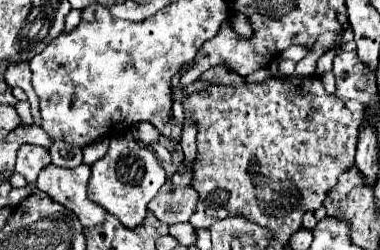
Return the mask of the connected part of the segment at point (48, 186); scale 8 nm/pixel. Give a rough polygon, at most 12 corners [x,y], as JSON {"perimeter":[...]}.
{"perimeter":[[49,164],[35,186],[73,210],[85,228],[107,212],[87,198],[91,168]]}

